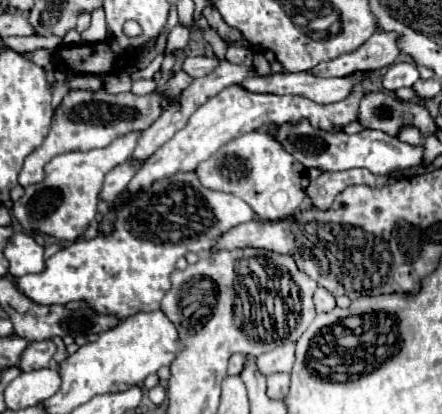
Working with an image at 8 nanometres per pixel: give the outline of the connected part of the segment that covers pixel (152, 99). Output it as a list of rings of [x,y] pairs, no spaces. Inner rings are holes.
[[[180,70],[180,72],[174,72],[154,92],[144,94],[144,96],[136,96],[132,92],[110,94],[104,88],[100,88],[100,90],[70,90],[64,96],[62,104],[54,112],[46,142],[26,158],[20,178],[18,178],[20,186],[28,188],[30,184],[40,182],[44,178],[44,166],[58,154],[66,154],[66,152],[74,152],[74,150],[88,152],[92,148],[104,148],[112,140],[116,140],[116,136],[124,136],[128,132],[142,132],[146,128],[150,128],[156,122],[156,116],[160,116],[160,112],[164,112],[164,104],[168,104],[168,100],[176,100],[176,96],[180,96],[180,92],[184,92],[184,88],[188,88],[188,84],[192,84],[192,80],[194,80],[192,76],[188,76],[186,72]]]

